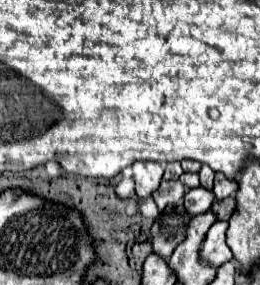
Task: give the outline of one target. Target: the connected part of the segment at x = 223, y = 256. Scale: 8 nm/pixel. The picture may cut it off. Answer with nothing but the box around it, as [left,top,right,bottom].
[201,220,233,268]

